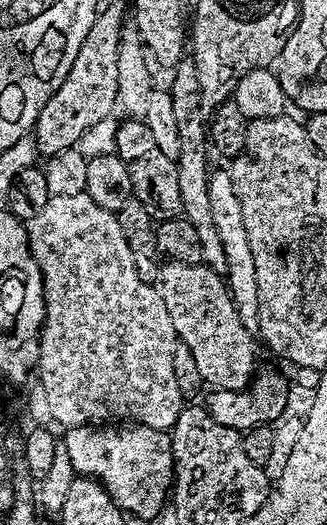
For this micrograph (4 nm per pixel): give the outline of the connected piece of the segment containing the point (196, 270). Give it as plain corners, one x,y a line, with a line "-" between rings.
167,260
161,266
162,285
160,292
168,307
168,315
172,315
172,327
178,332
179,341
183,341
192,351
196,359
197,370
200,371
203,382
217,389
245,390
251,384
256,373
254,367
254,341
250,338
251,330
240,319
230,297
230,290
223,274
212,271
207,265
189,265
179,261

